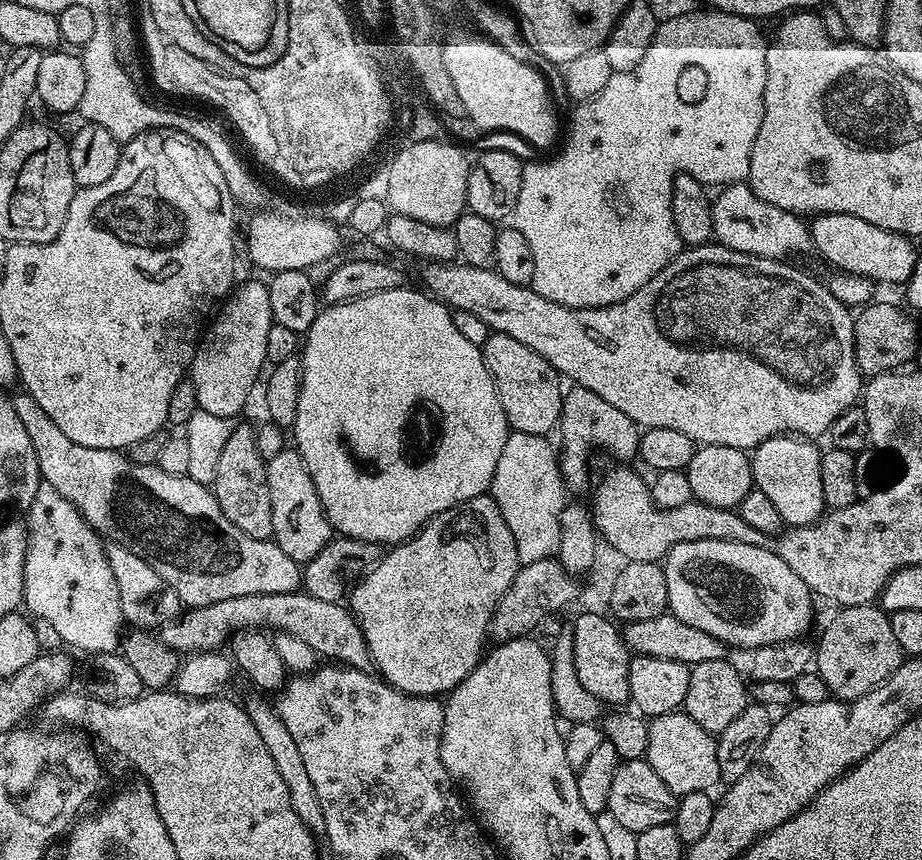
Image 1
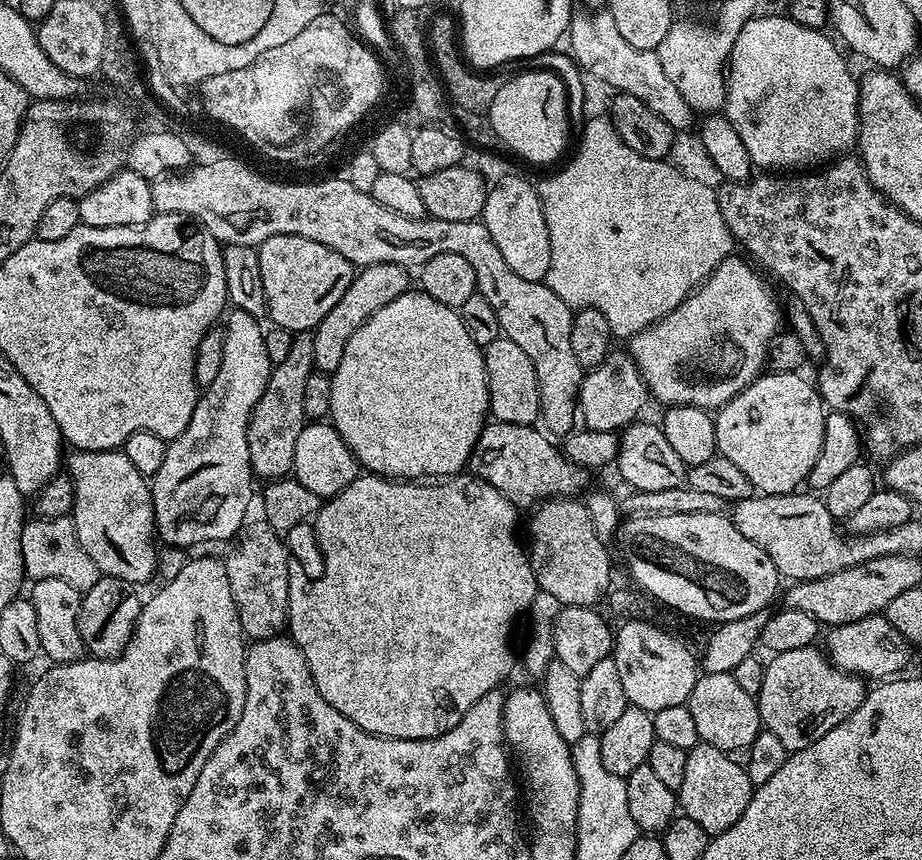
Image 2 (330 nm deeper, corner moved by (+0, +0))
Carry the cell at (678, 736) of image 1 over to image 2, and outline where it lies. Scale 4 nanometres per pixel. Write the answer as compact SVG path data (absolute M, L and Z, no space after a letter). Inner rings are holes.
M706 743L695 744L687 749L686 778L682 781L678 793L678 808L683 815L694 818L702 830L714 837L719 832L730 830L742 814L746 814L746 806L750 806L750 798L754 785L748 777L748 769L739 759L729 753L718 750Z

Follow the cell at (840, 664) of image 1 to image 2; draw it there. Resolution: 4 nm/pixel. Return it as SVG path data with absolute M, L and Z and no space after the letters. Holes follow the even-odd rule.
M816 646L775 653L764 665L762 690L756 695L761 725L776 735L789 754L802 750L834 726L846 722L866 695L865 681L836 667Z

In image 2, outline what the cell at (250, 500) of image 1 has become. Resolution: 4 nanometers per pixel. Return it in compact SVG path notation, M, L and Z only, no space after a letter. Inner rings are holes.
M298 332L293 335L290 354L286 354L283 362L278 362L270 374L270 382L266 382L266 390L262 390L262 398L254 406L248 418L246 446L250 452L250 466L261 481L271 482L285 479L292 471L294 462L294 446L298 442L298 434L302 434L306 417L302 410L302 397L306 394L306 378L314 371L314 346L311 332Z

